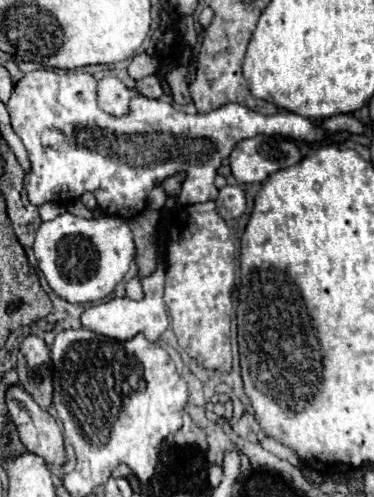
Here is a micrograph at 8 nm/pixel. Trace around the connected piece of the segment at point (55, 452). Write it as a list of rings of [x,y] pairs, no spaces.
[[[10,385],[6,389],[6,405],[8,405],[10,419],[16,425],[20,441],[26,445],[26,449],[32,451],[32,453],[36,453],[36,455],[42,455],[48,465],[56,465],[56,467],[64,465],[66,463],[66,453],[64,453],[62,429],[58,427],[56,419],[48,411],[40,409],[38,403],[20,385]]]

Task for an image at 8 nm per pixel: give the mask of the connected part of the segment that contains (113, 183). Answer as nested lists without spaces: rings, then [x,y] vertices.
[[[41,67],[38,71],[26,73],[14,85],[14,91],[6,105],[10,111],[12,127],[16,135],[22,139],[30,165],[32,165],[30,171],[26,171],[24,175],[24,191],[32,205],[44,205],[52,201],[62,207],[68,207],[68,203],[80,199],[82,193],[90,191],[94,193],[98,207],[106,215],[132,219],[146,207],[146,199],[150,191],[154,189],[154,185],[178,173],[178,163],[186,171],[186,181],[182,183],[182,195],[180,195],[182,205],[214,201],[218,195],[214,177],[218,173],[218,167],[230,155],[232,147],[238,141],[262,133],[262,135],[282,135],[294,141],[318,143],[326,135],[322,125],[302,115],[296,115],[290,111],[280,111],[274,115],[260,115],[236,103],[228,103],[206,115],[200,115],[200,113],[188,115],[188,113],[176,111],[170,103],[134,95],[128,115],[116,117],[116,115],[108,115],[106,111],[98,107],[96,87],[98,87],[98,81],[90,73],[50,67]]]

